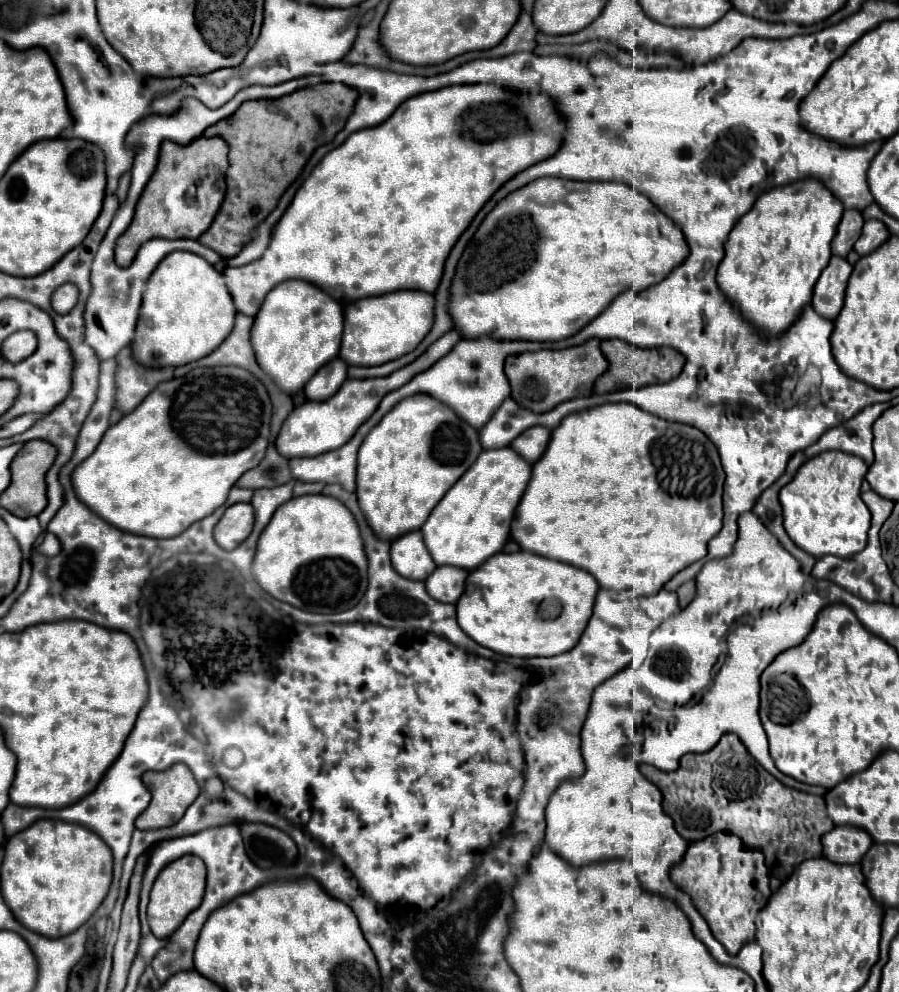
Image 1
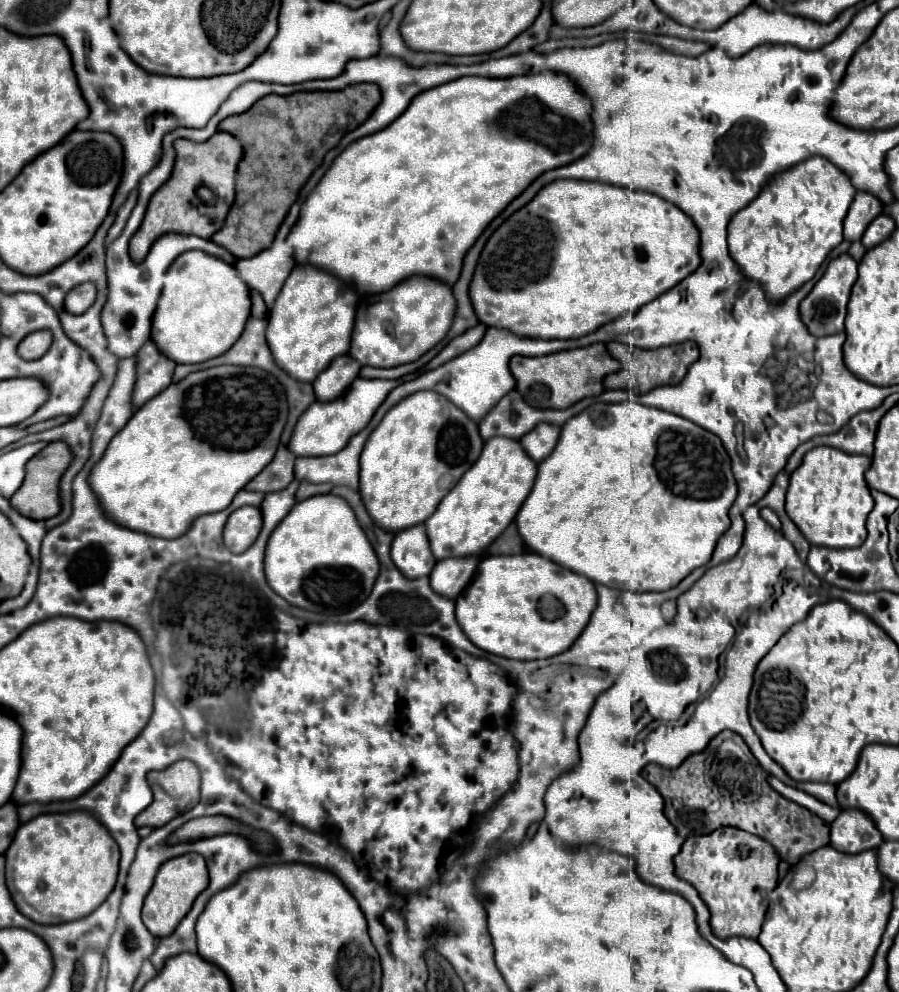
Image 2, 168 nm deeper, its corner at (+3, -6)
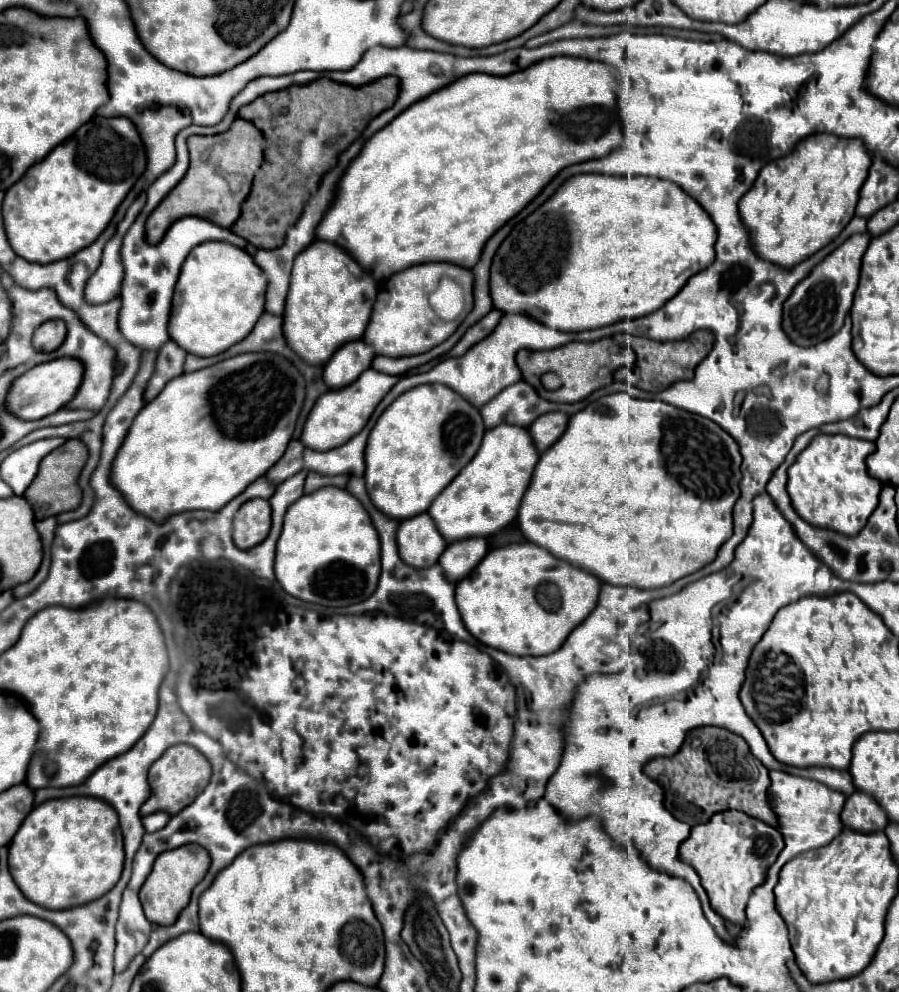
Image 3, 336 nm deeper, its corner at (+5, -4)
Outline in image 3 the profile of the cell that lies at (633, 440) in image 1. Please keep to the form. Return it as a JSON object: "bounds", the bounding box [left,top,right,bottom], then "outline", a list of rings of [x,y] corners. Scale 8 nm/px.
{"bounds":[518,392,740,588],"outline":[[[616,392],[616,394],[602,396],[590,402],[584,410],[576,412],[570,418],[568,428],[562,434],[562,438],[540,456],[530,488],[524,494],[524,506],[520,506],[518,524],[530,542],[544,546],[556,558],[562,558],[586,572],[592,572],[606,584],[624,584],[624,586],[634,586],[634,588],[662,588],[704,568],[716,558],[720,546],[732,536],[732,508],[740,496],[738,484],[740,484],[738,444],[716,422],[692,412],[680,410],[660,400],[638,400],[626,392]]]}

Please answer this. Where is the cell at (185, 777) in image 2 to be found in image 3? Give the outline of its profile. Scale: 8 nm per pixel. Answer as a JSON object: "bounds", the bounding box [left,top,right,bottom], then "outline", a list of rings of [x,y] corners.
{"bounds":[140,744,210,816],"outline":[[[176,744],[172,748],[168,748],[150,768],[150,788],[152,788],[152,796],[142,804],[140,814],[148,816],[152,812],[158,810],[166,810],[168,814],[178,814],[182,808],[186,808],[190,802],[194,802],[194,798],[198,796],[198,792],[202,792],[206,788],[206,784],[210,782],[210,762],[206,760],[204,754],[198,754],[198,750],[190,744]]]}

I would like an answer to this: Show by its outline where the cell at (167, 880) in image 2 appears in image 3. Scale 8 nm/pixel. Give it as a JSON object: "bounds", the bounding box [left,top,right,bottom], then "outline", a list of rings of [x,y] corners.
{"bounds":[140,844,210,926],"outline":[[[184,844],[180,848],[162,852],[156,858],[150,876],[146,878],[146,882],[140,888],[140,902],[144,906],[146,918],[154,924],[160,924],[160,926],[174,924],[178,914],[186,908],[186,904],[190,900],[192,888],[208,872],[208,866],[210,866],[210,856],[208,856],[206,848],[202,848],[200,844]]]}

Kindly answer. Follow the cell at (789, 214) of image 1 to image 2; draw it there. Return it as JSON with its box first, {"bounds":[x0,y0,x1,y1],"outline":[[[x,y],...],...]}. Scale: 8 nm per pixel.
{"bounds":[728,156,856,304],"outline":[[[820,156],[808,158],[804,164],[796,164],[796,168],[790,168],[788,172],[776,174],[772,184],[768,184],[768,188],[764,188],[764,192],[760,192],[760,196],[752,200],[752,204],[748,204],[748,208],[742,208],[730,220],[728,250],[732,260],[748,280],[760,284],[768,302],[780,304],[792,292],[812,280],[826,256],[844,240],[842,222],[850,208],[850,202],[854,200],[854,194],[856,190],[852,188],[852,184],[848,184],[848,180],[844,180],[844,174]]]}

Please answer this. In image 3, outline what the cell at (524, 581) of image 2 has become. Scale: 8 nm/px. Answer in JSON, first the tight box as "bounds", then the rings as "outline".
{"bounds":[456,542,602,656],"outline":[[[520,542],[490,550],[484,560],[456,584],[456,604],[464,626],[482,644],[518,656],[542,656],[558,650],[568,634],[596,608],[602,580],[568,562],[554,558],[546,548]]]}

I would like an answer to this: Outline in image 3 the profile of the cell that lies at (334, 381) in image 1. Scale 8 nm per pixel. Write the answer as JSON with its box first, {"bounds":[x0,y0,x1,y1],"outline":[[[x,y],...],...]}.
{"bounds":[324,340,376,390],"outline":[[[364,340],[346,342],[342,348],[338,348],[334,352],[330,362],[326,362],[326,366],[324,366],[324,382],[332,390],[348,386],[364,370],[368,370],[372,366],[374,356],[376,356],[376,352],[368,342],[364,342]]]}

